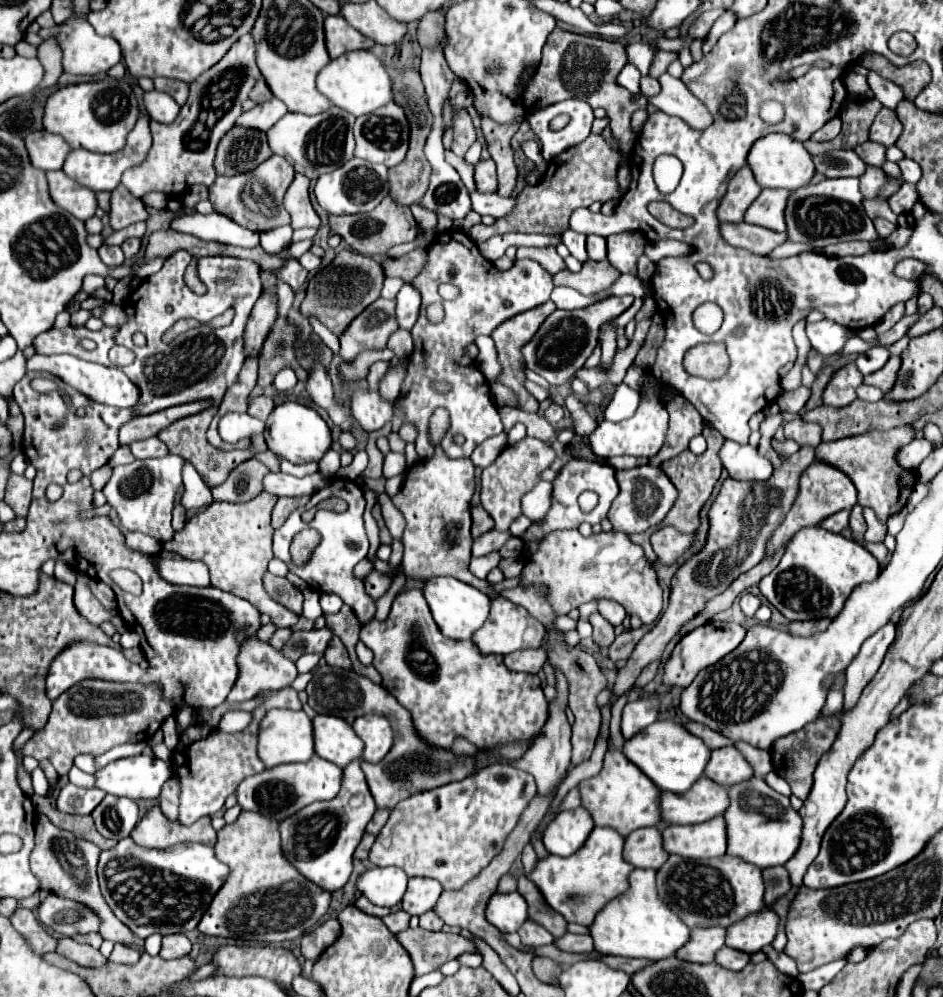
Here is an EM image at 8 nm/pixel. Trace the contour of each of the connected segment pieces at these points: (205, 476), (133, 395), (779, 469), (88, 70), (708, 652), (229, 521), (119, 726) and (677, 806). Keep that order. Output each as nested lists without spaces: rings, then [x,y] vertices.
[[[212,406],[212,408],[208,408],[208,410],[200,412],[200,414],[194,414],[194,416],[188,416],[188,418],[182,418],[182,420],[174,422],[170,428],[166,428],[166,430],[162,430],[162,432],[158,434],[158,438],[168,446],[168,450],[170,450],[172,454],[178,454],[178,456],[182,456],[184,460],[188,460],[188,462],[194,464],[194,468],[198,470],[198,474],[202,476],[202,480],[208,484],[208,488],[214,488],[214,486],[222,484],[222,482],[228,478],[228,474],[230,474],[238,464],[242,464],[244,460],[250,460],[250,458],[254,458],[256,454],[260,454],[260,452],[266,450],[266,442],[264,442],[262,436],[250,436],[250,448],[244,448],[244,450],[224,452],[224,450],[218,450],[218,448],[210,446],[208,440],[206,440],[206,430],[208,430],[212,418],[216,416],[216,412],[218,412],[218,406]]]
[[[34,354],[26,362],[26,368],[30,372],[50,372],[50,374],[58,376],[60,380],[64,380],[68,386],[76,388],[78,392],[82,392],[84,396],[88,396],[90,400],[96,400],[100,404],[110,404],[116,408],[130,408],[130,406],[134,406],[134,402],[138,402],[138,388],[118,368],[106,368],[102,364],[86,362],[86,360],[80,360],[80,358],[70,356],[70,354],[58,354],[58,356]]]
[[[778,412],[774,416],[766,416],[764,422],[760,424],[762,440],[758,444],[758,452],[772,462],[772,466],[774,466],[772,476],[766,482],[756,482],[756,484],[740,482],[734,478],[726,478],[722,482],[722,488],[720,488],[718,496],[714,498],[710,512],[708,512],[710,528],[708,528],[708,538],[706,538],[704,548],[698,554],[690,556],[676,570],[676,574],[670,582],[668,608],[664,610],[662,618],[654,624],[654,628],[636,644],[632,656],[628,658],[628,664],[622,670],[618,670],[608,706],[612,706],[616,702],[616,698],[620,698],[628,688],[634,686],[634,680],[638,678],[638,674],[642,672],[644,666],[648,666],[654,660],[662,660],[668,642],[678,634],[682,624],[692,620],[698,612],[704,610],[704,604],[710,598],[722,594],[740,574],[748,572],[762,560],[770,532],[774,532],[774,528],[782,522],[782,516],[786,516],[786,512],[794,504],[800,474],[814,462],[814,448],[800,448],[796,454],[786,456],[786,458],[782,458],[774,452],[770,440],[772,440],[774,432],[780,428],[780,424],[782,424],[782,412]]]
[[[70,18],[66,20],[64,24],[56,24],[52,28],[40,28],[38,36],[42,40],[48,40],[48,38],[56,38],[60,50],[62,50],[62,66],[64,66],[64,72],[68,74],[100,74],[100,72],[108,72],[114,64],[118,64],[122,60],[122,54],[120,54],[120,46],[114,38],[106,38],[106,36],[100,36],[94,32],[94,28],[88,24],[88,20],[84,18]]]
[[[710,620],[706,622],[704,626],[698,626],[694,628],[692,632],[684,634],[678,644],[674,646],[670,658],[664,662],[664,674],[662,674],[662,682],[670,688],[674,686],[680,686],[680,688],[686,688],[694,678],[696,674],[706,668],[706,666],[712,666],[714,662],[718,662],[720,658],[724,658],[730,650],[734,650],[740,640],[746,636],[746,628],[740,626],[740,624],[734,624],[734,622],[718,622],[718,620]]]
[[[262,492],[260,496],[252,498],[250,502],[234,504],[234,502],[212,502],[210,506],[198,510],[196,516],[180,531],[176,531],[174,538],[164,544],[166,550],[178,552],[186,560],[200,560],[208,566],[212,576],[212,586],[226,590],[234,596],[248,600],[260,614],[268,614],[270,622],[276,628],[292,628],[298,622],[298,616],[282,604],[274,602],[266,596],[262,588],[262,576],[272,560],[272,526],[270,526],[270,512],[276,504],[276,498]]]
[[[86,678],[52,702],[46,725],[34,732],[22,748],[22,754],[34,756],[36,760],[50,760],[56,772],[66,776],[74,756],[100,756],[126,742],[148,742],[170,714],[174,714],[174,704],[162,696],[158,684],[126,684]]]
[[[700,778],[688,792],[660,792],[660,818],[666,824],[700,824],[726,810],[728,792],[708,778]]]

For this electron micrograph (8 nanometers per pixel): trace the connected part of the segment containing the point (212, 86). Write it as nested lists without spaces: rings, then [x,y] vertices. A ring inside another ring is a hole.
[[[250,34],[242,36],[240,40],[236,40],[232,44],[232,48],[226,52],[226,56],[214,64],[206,74],[198,76],[198,80],[194,80],[190,84],[190,96],[188,102],[180,108],[178,118],[172,124],[160,124],[160,122],[150,122],[152,128],[152,148],[146,156],[146,160],[134,168],[128,168],[122,174],[122,184],[136,196],[142,198],[146,192],[150,190],[162,190],[170,196],[178,196],[182,192],[186,192],[188,188],[192,188],[194,184],[206,184],[210,186],[216,178],[214,172],[214,154],[216,154],[216,146],[220,142],[220,138],[234,126],[234,120],[242,114],[242,102],[248,98],[250,90],[254,88],[254,84],[258,82],[260,72],[256,66],[256,56],[254,56],[254,40],[250,40]]]

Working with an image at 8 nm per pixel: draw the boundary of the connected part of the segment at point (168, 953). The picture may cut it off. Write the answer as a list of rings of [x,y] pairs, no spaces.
[[[170,934],[162,938],[160,956],[164,960],[172,960],[172,958],[182,958],[190,954],[190,950],[192,950],[192,942],[184,934]]]

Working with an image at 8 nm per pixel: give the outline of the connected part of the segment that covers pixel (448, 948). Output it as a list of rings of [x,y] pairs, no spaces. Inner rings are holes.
[[[406,928],[396,934],[396,940],[412,958],[414,976],[438,970],[444,962],[454,960],[464,952],[478,952],[472,940],[466,940],[460,934],[430,932],[424,928]]]

